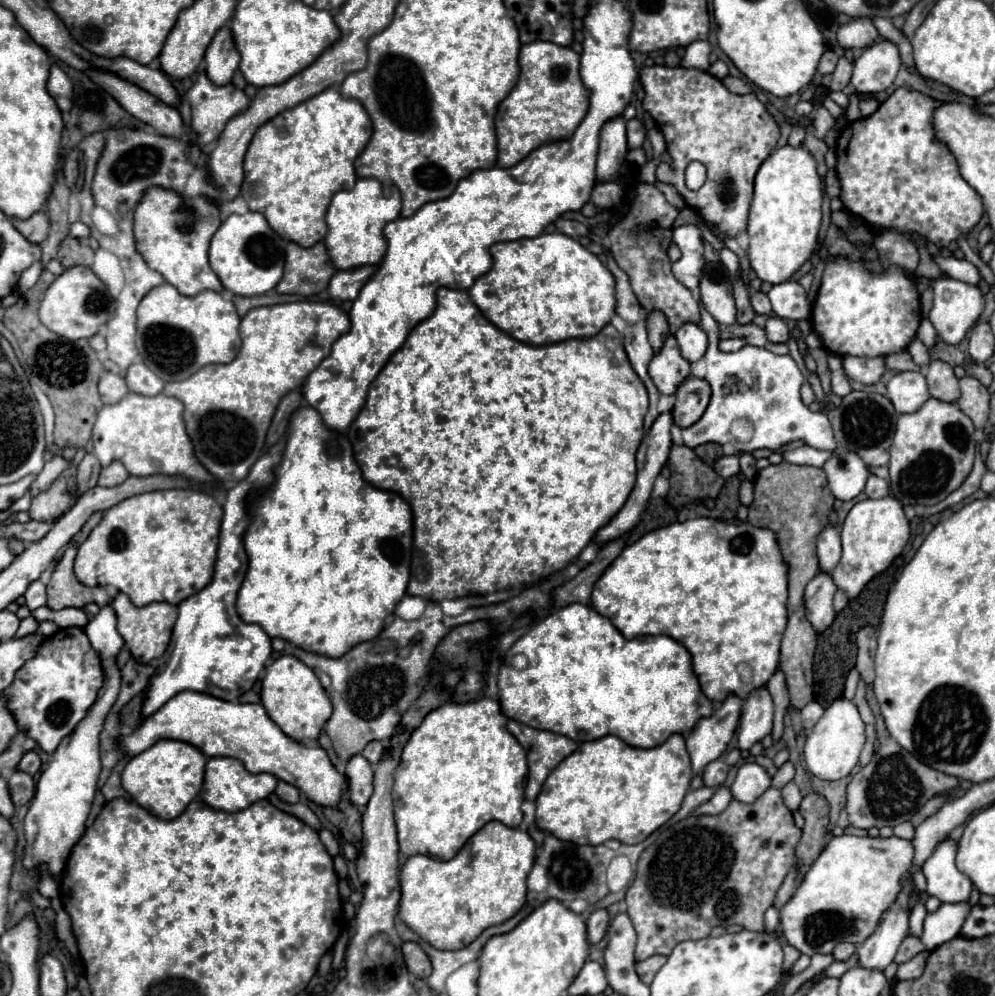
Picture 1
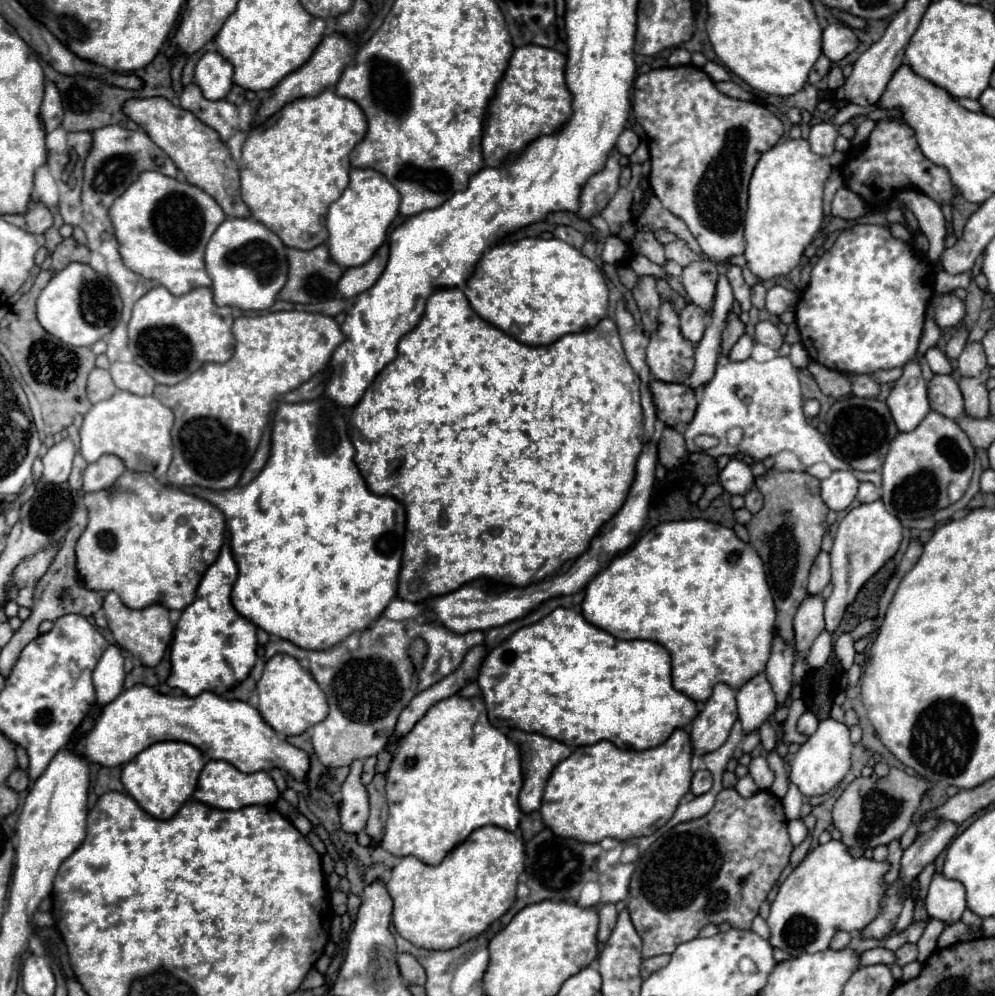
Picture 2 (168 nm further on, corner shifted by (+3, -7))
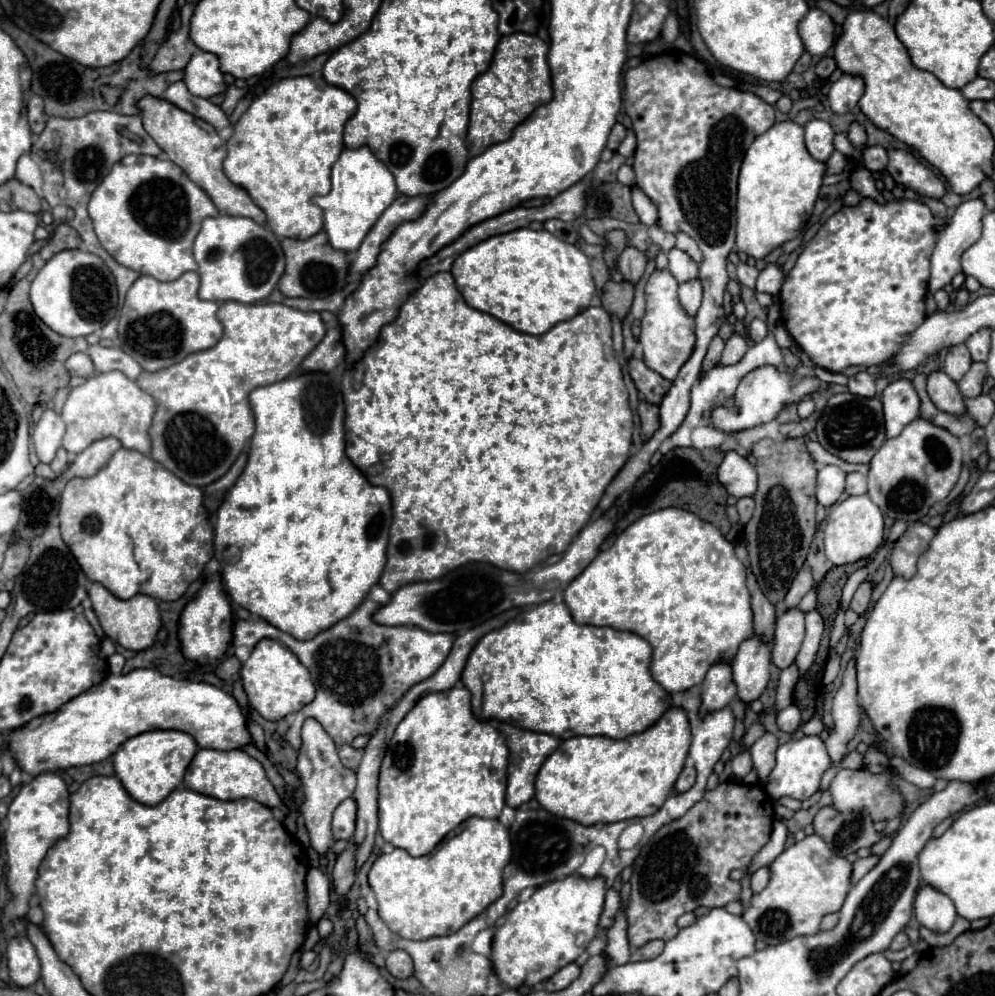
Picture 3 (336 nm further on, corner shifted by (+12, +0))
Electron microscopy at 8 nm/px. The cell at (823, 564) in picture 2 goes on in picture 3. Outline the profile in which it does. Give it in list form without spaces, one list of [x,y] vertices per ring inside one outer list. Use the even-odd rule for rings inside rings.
[[[806,567],[800,569],[800,573],[796,575],[796,579],[792,581],[792,587],[788,589],[786,597],[784,597],[784,609],[794,609],[800,599],[814,587],[814,581],[812,581],[812,575]]]

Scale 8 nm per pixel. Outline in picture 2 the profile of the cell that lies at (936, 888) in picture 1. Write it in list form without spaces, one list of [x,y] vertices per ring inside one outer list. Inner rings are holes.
[[[935,872],[925,898],[925,908],[929,918],[943,920],[945,924],[955,924],[961,920],[961,914],[967,908],[965,886],[943,876],[941,872]]]

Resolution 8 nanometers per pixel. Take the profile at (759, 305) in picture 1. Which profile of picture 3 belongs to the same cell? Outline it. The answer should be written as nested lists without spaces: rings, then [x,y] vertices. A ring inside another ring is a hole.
[[[740,261],[736,269],[738,269],[738,281],[742,285],[754,289],[754,283],[756,283],[756,277],[758,277],[758,269],[752,263],[746,263],[746,261]]]

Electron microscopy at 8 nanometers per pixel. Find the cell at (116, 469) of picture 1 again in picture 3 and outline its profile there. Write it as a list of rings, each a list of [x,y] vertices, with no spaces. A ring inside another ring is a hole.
[[[104,437],[100,441],[94,441],[92,445],[88,445],[88,449],[84,449],[82,453],[78,453],[72,461],[72,465],[64,471],[64,481],[72,479],[72,477],[90,477],[96,471],[100,471],[110,457],[120,449],[120,441],[116,437]]]

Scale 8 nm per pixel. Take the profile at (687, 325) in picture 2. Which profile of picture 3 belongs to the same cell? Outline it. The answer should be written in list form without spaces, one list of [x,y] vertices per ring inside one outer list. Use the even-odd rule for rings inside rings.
[[[696,277],[692,281],[680,283],[680,291],[678,293],[680,293],[680,301],[682,301],[686,313],[694,317],[696,311],[698,311],[698,307],[700,307],[700,303],[702,303],[702,293],[704,293],[700,279]]]

